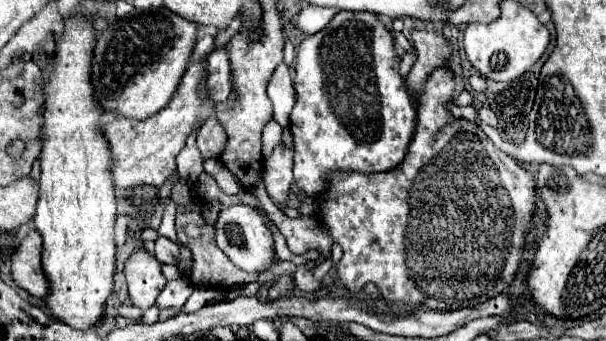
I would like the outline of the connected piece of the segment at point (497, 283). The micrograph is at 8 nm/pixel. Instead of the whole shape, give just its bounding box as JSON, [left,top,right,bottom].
[319,67,535,311]

